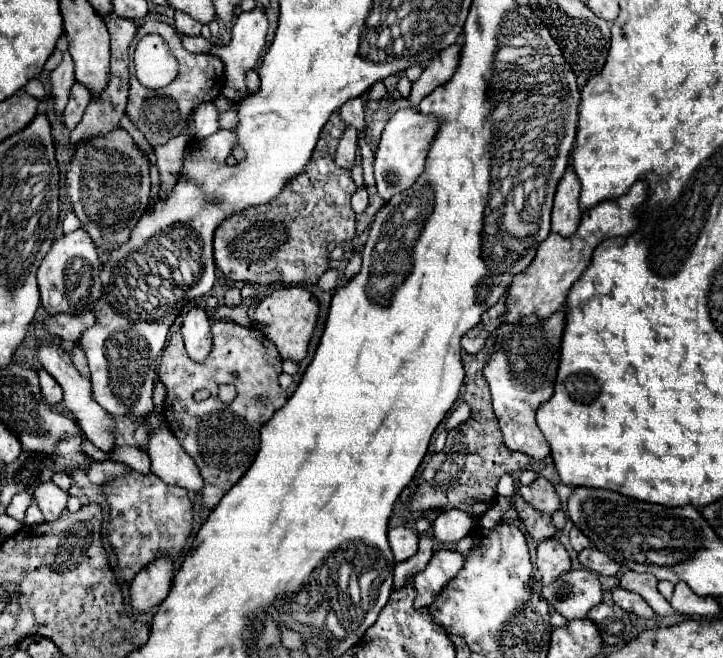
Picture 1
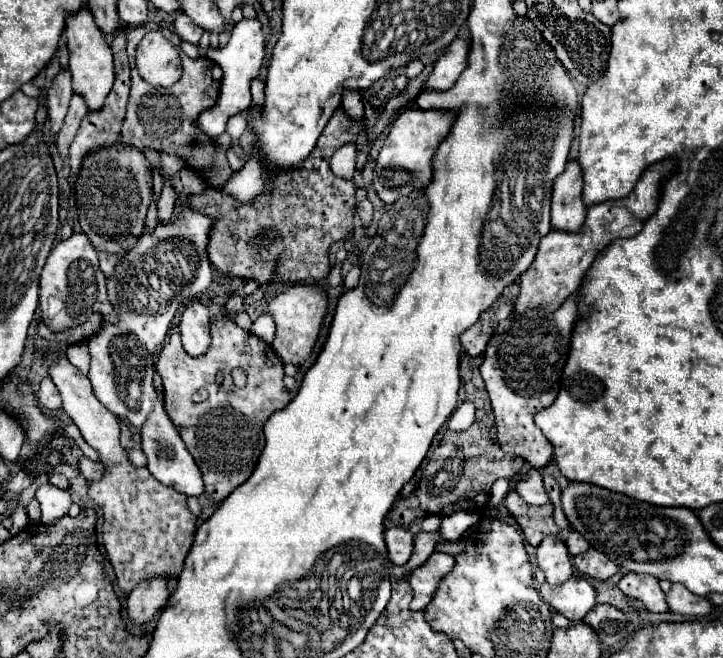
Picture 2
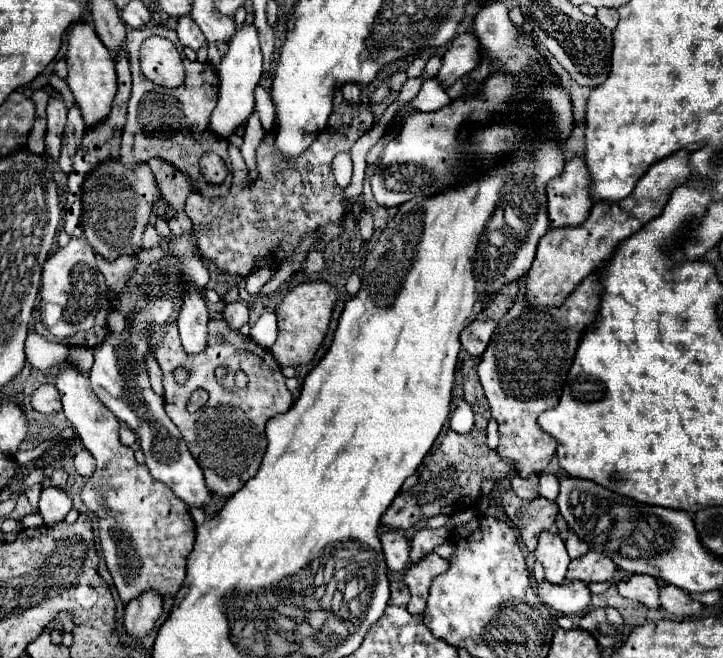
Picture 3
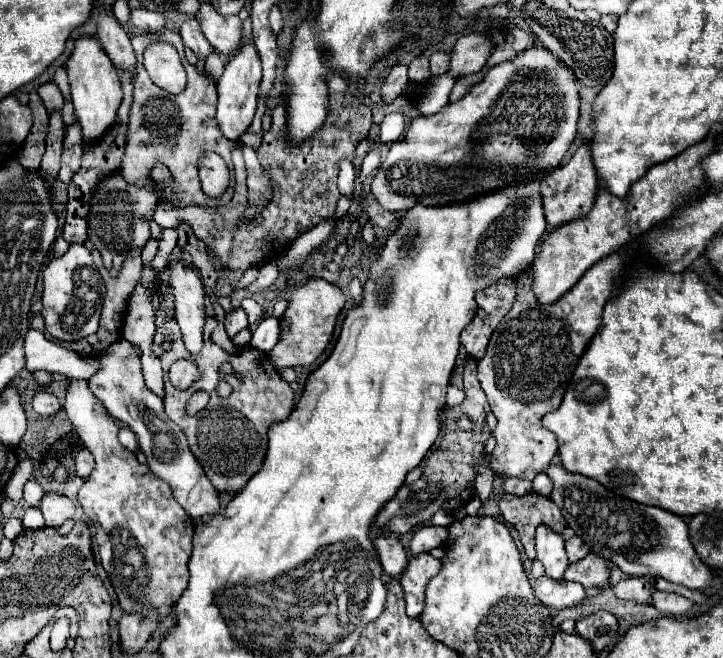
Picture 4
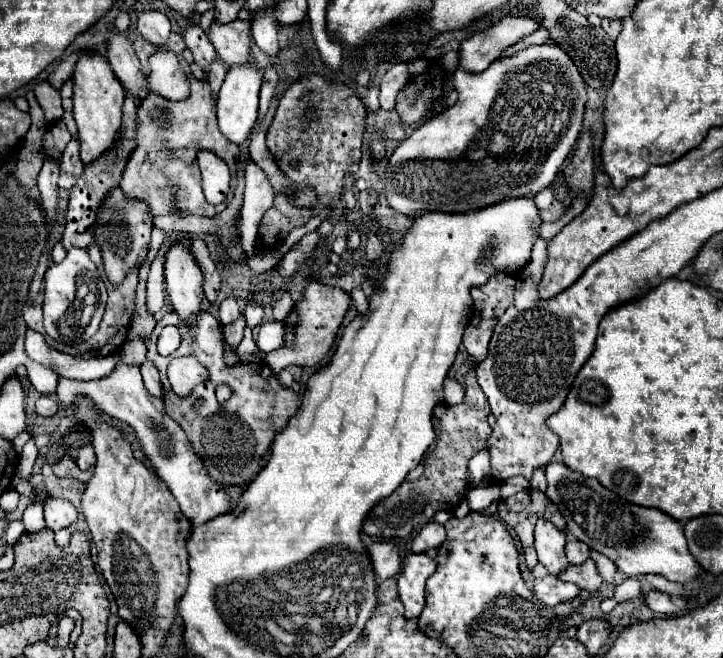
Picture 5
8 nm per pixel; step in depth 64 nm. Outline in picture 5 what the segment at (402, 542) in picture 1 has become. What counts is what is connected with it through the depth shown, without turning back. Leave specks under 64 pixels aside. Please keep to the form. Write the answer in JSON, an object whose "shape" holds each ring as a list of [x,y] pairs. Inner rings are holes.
{"shape":[[[372,542],[368,546],[368,552],[372,556],[372,564],[374,564],[374,572],[376,572],[378,580],[392,578],[392,576],[400,574],[402,556],[400,556],[400,550],[394,544],[390,544],[390,542]]]}

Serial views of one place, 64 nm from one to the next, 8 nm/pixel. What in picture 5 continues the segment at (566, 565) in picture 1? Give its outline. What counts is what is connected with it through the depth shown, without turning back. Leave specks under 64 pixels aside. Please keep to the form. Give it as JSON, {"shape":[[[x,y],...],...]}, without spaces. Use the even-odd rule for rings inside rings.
{"shape":[[[540,520],[536,524],[534,538],[536,538],[534,548],[538,554],[538,562],[542,562],[546,566],[548,574],[558,576],[560,570],[568,568],[568,560],[564,554],[564,544],[566,544],[564,530],[558,530],[548,520]]]}

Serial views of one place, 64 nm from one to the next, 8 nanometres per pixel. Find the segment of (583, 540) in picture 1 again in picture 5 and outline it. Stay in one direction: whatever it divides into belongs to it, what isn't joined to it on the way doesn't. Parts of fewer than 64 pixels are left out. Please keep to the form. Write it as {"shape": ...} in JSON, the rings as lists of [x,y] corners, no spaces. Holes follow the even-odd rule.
{"shape":[[[572,540],[572,542],[566,542],[566,556],[568,556],[568,562],[570,564],[582,564],[590,554],[590,548],[578,540]]]}

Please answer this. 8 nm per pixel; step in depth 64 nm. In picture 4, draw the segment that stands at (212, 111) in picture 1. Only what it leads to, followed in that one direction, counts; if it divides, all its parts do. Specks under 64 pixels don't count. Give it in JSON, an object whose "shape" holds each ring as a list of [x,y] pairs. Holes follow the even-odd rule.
{"shape":[[[242,40],[236,54],[228,58],[228,62],[224,66],[224,72],[218,80],[216,122],[218,122],[220,132],[228,140],[238,140],[240,134],[248,130],[248,126],[254,118],[254,112],[256,112],[260,80],[262,80],[262,66],[260,66],[260,56],[258,56],[258,50],[254,46],[254,40]]]}

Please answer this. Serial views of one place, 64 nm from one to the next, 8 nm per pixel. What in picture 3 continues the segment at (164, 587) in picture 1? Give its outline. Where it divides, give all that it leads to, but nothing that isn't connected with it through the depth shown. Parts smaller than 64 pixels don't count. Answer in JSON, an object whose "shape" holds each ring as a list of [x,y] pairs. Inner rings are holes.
{"shape":[[[156,590],[142,592],[138,600],[130,600],[124,612],[126,630],[140,642],[156,624],[164,610],[164,598]]]}

